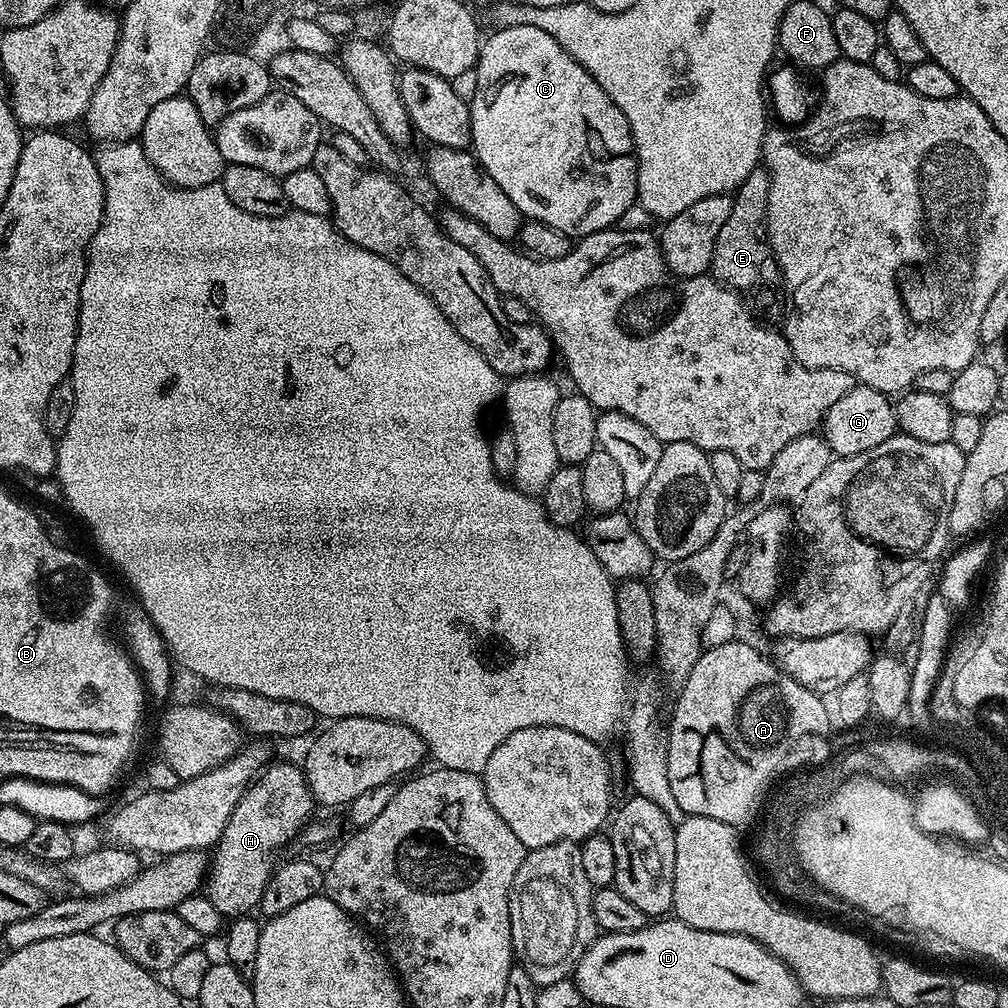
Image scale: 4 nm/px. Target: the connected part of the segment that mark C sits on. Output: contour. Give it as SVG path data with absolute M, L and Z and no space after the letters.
M510 26L509 28L497 27L495 31L496 33L489 40L487 37L481 43L480 59L477 60L475 66L478 74L478 90L474 90L474 98L470 102L472 110L471 151L483 168L488 171L490 178L494 178L494 182L498 182L502 190L506 190L506 198L514 202L521 217L537 220L546 226L554 226L554 230L570 238L605 232L607 228L616 225L618 218L622 217L622 214L632 204L637 203L636 147L632 141L632 131L626 122L626 114L622 114L622 110L618 110L618 106L610 102L606 90L602 90L602 86L598 86L598 82L590 78L587 70L578 66L578 62L574 62L574 58L570 58L570 54L566 54L566 50L562 50L562 46L558 46L558 42L554 42L554 38L546 34L546 30L538 30L538 26Z

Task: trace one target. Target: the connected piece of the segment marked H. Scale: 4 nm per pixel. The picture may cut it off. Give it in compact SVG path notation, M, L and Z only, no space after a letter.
M269 763L252 781L214 846L208 871L209 886L214 886L207 887L206 894L219 913L226 918L239 918L249 915L259 905L262 890L266 890L266 882L270 882L277 863L276 851L291 836L301 835L302 829L313 819L312 808L312 792L299 763Z

